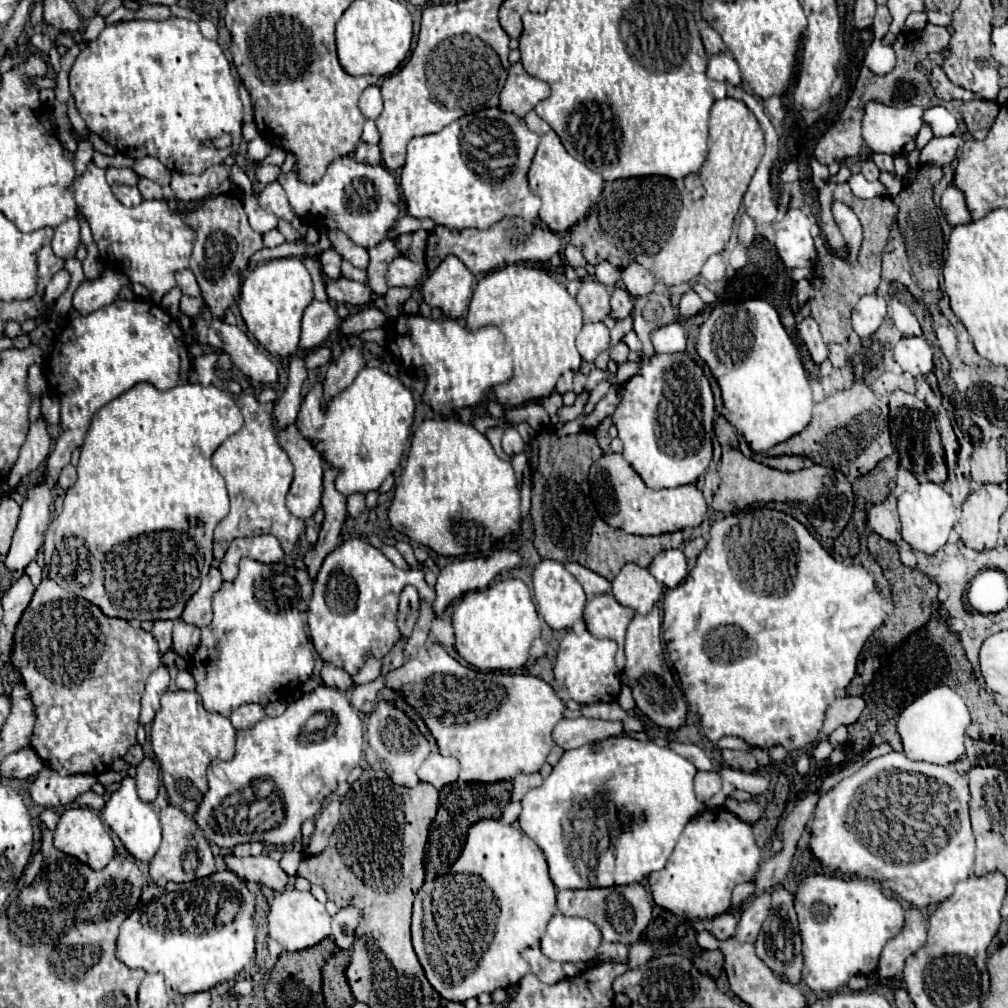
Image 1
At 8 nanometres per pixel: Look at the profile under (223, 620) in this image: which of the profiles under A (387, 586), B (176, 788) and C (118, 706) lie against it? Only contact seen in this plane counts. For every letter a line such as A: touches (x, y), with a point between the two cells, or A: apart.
A: touches (306, 623)
B: touches (207, 709)
C: apart

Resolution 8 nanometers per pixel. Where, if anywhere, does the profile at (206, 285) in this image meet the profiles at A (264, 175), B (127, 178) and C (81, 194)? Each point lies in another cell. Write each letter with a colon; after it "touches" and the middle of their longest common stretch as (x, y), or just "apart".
A: apart
B: apart
C: touches (195, 238)

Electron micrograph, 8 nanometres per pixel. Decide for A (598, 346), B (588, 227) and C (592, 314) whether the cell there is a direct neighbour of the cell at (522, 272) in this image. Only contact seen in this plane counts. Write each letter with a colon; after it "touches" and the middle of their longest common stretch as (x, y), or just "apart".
A: touches (575, 344)
B: apart
C: touches (581, 308)

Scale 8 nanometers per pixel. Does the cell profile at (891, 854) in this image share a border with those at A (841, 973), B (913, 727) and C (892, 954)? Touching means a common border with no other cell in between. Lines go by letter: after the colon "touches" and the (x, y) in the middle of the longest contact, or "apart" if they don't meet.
A: touches (848, 875)
B: touches (925, 761)
C: touches (915, 906)

